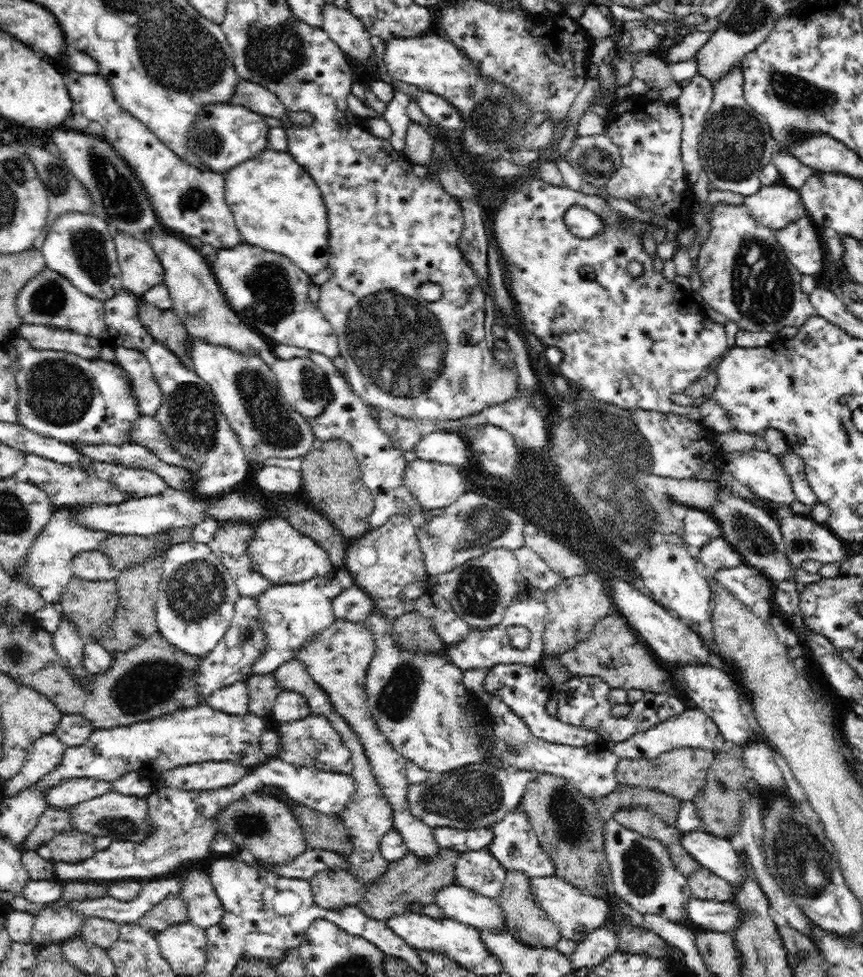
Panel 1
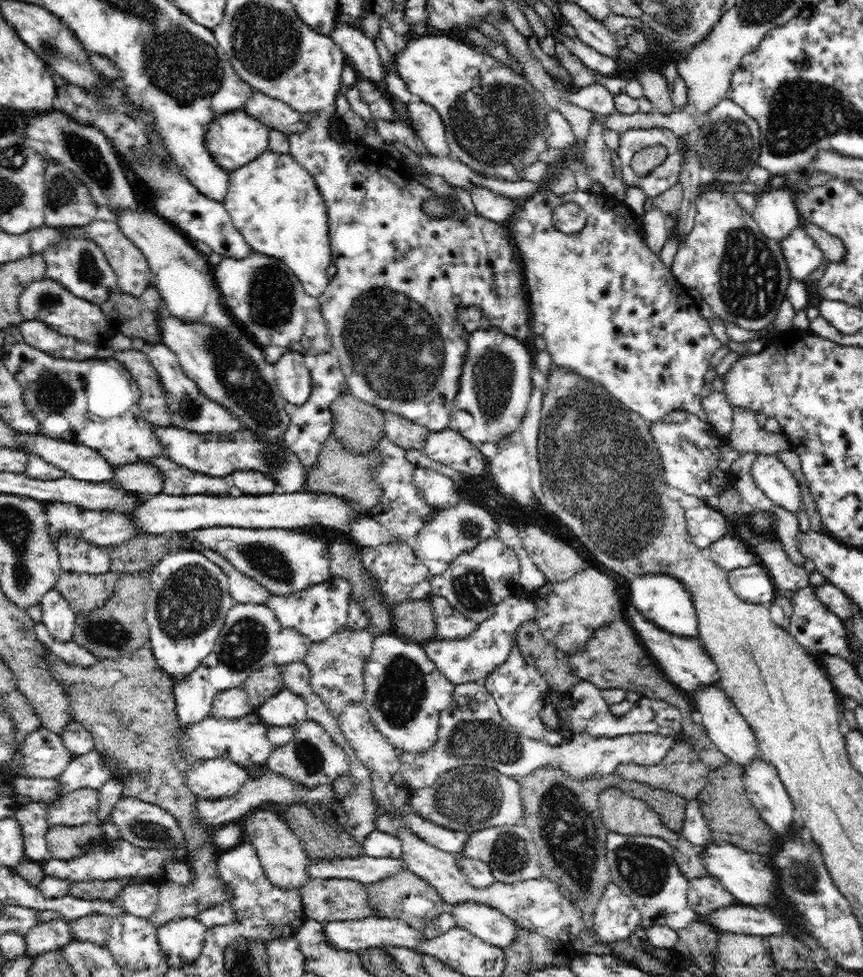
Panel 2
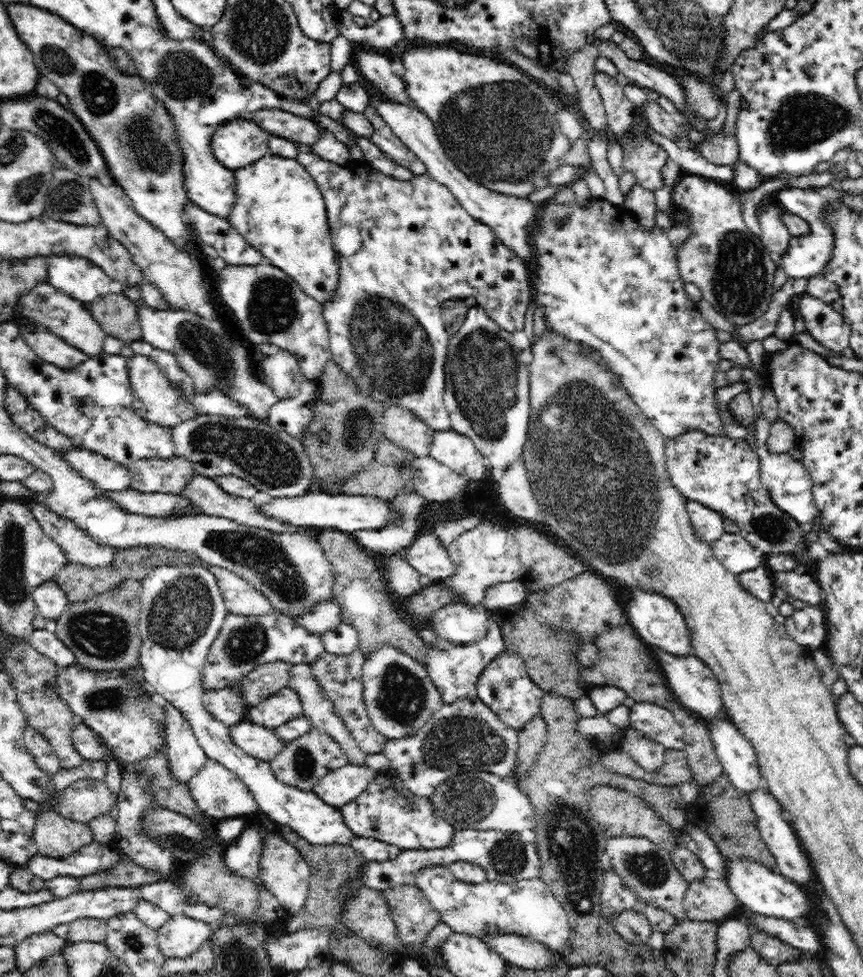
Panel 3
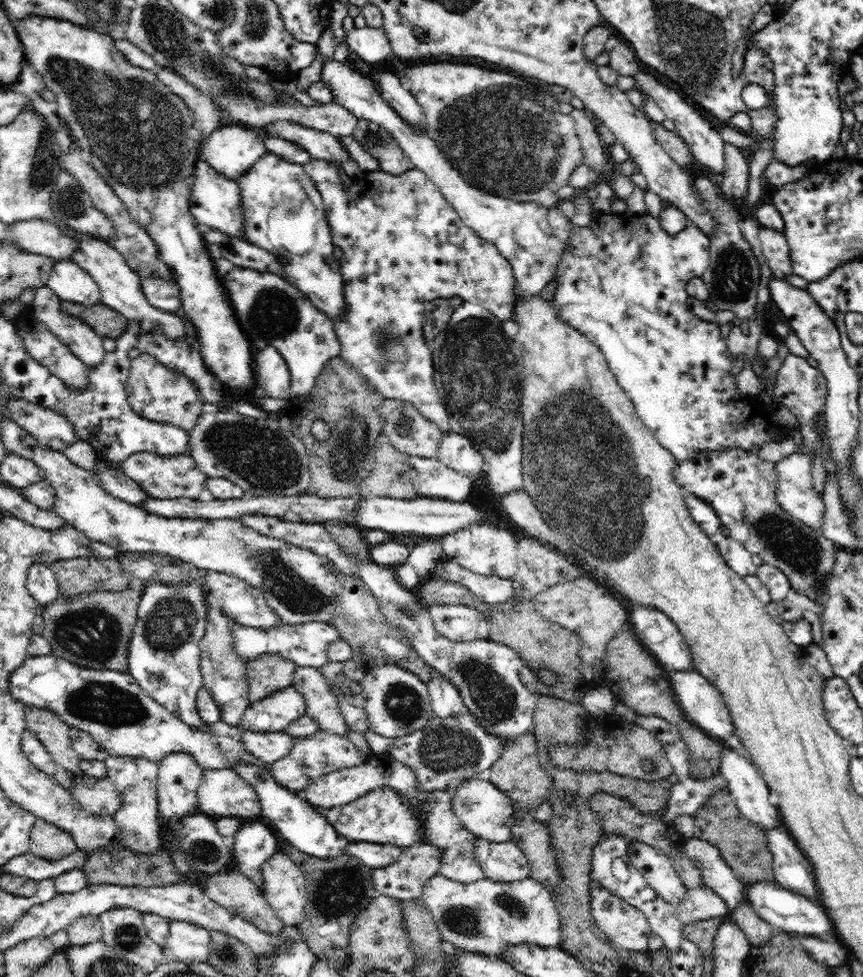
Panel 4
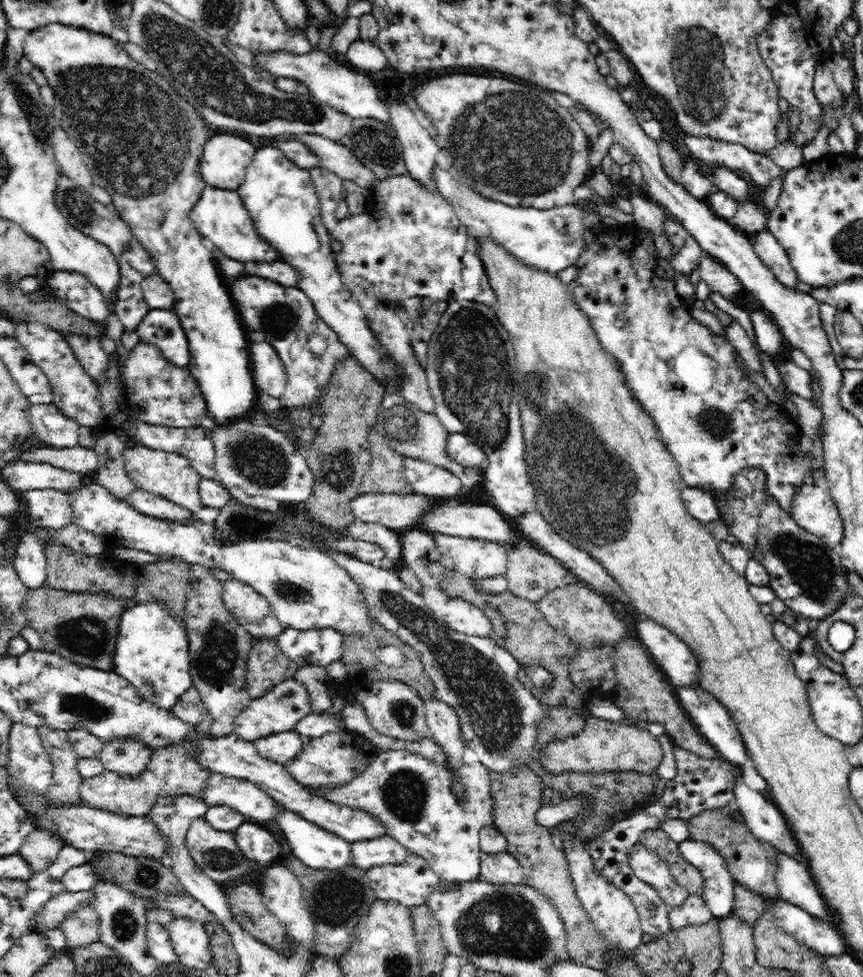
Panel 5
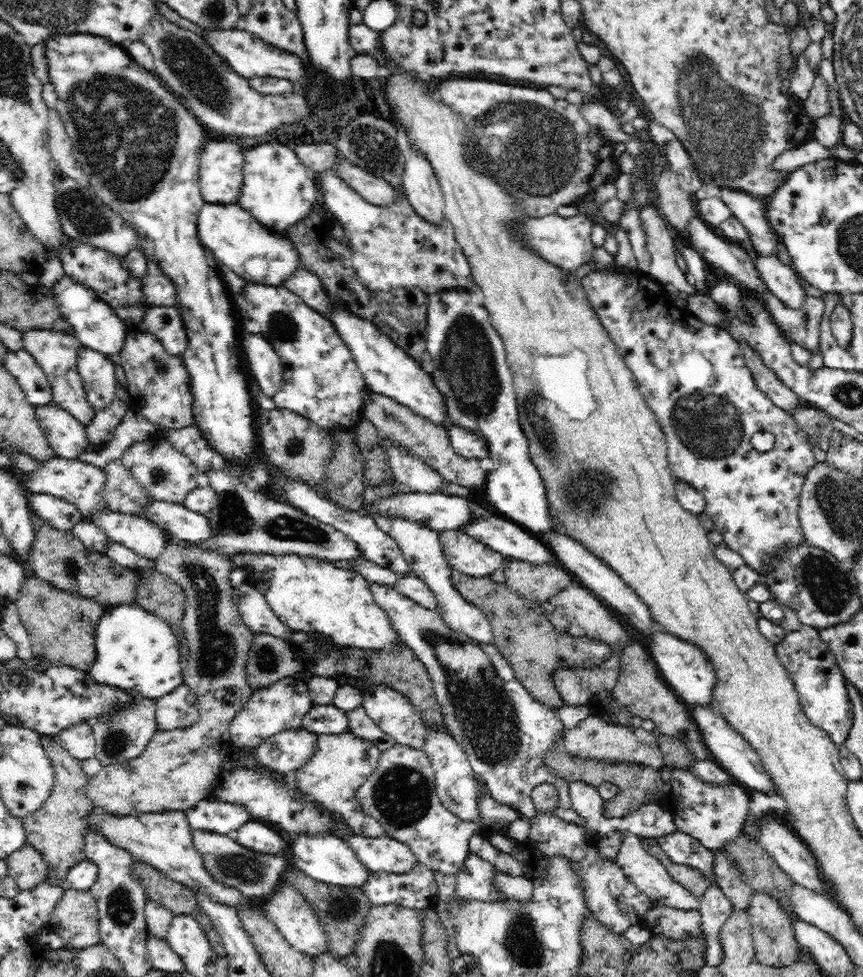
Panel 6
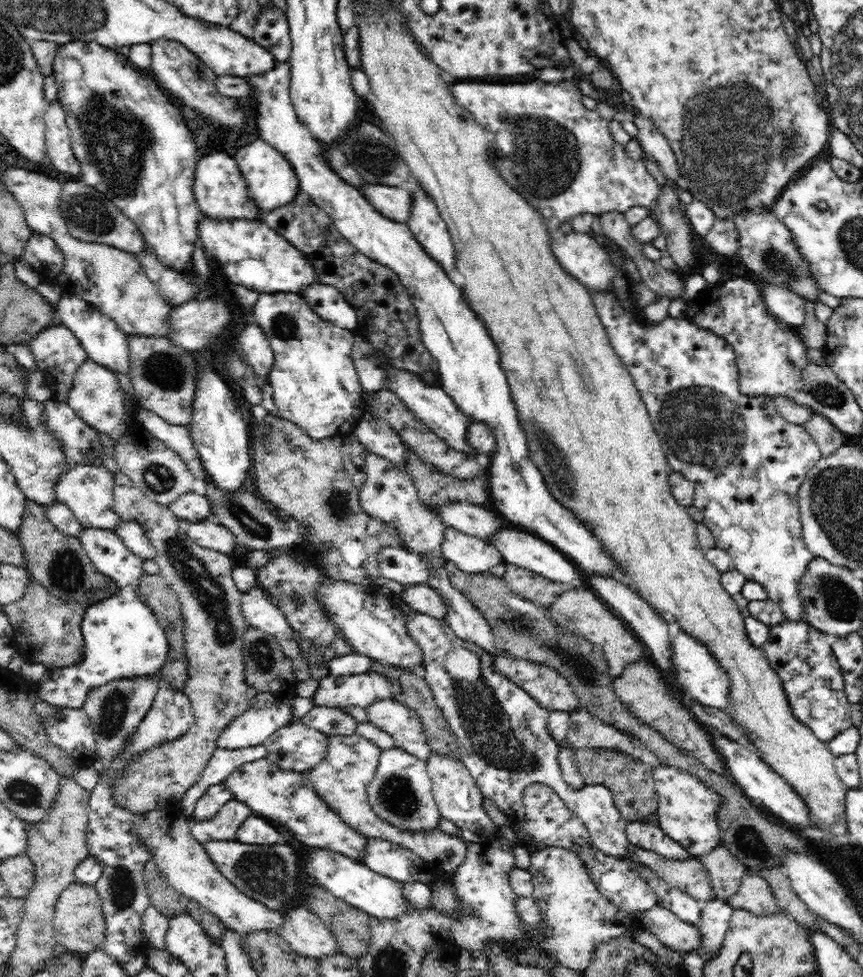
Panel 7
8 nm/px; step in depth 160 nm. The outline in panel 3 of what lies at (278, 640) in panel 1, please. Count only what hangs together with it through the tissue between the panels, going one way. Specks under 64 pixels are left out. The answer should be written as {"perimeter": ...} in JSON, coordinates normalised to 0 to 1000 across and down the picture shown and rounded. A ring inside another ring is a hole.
{"perimeter":[[[387,612],[364,619],[358,628],[341,633],[342,637],[359,648],[371,651],[375,647],[388,646],[396,638],[394,619],[387,615]]]}

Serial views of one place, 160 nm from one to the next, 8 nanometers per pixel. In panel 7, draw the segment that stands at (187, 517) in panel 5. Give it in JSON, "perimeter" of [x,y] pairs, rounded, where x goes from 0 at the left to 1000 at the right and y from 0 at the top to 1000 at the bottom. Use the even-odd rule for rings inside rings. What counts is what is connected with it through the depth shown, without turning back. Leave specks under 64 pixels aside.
{"perimeter":[[[240,531],[232,534],[212,535],[217,549],[231,559],[249,562],[250,565],[262,566],[267,570],[276,567],[277,560],[271,554],[271,547],[255,535],[246,535]]]}

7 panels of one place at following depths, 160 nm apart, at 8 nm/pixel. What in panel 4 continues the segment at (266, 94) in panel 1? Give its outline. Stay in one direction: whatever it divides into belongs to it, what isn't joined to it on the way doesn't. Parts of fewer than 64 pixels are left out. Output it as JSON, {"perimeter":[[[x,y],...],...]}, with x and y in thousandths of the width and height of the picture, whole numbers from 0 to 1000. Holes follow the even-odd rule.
{"perimeter":[[[321,122],[312,126],[309,132],[314,138],[346,148],[360,158],[362,163],[393,166],[397,170],[408,163],[394,143],[345,124]]]}

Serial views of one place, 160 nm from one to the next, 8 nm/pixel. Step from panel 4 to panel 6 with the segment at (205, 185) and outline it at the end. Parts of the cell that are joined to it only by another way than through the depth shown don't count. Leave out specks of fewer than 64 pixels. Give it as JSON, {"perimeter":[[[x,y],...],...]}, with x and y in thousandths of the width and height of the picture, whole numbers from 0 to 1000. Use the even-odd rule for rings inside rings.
{"perimeter":[[[238,207],[228,219],[228,234],[232,248],[248,259],[255,274],[270,276],[289,290],[328,293],[349,272],[337,245],[313,236],[276,208]]]}

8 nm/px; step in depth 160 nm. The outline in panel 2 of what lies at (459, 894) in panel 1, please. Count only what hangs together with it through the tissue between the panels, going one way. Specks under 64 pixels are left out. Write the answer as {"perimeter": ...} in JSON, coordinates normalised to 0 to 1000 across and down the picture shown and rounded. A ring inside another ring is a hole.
{"perimeter":[[[531,922],[520,927],[528,946],[577,970],[589,970],[598,959],[594,942],[586,934],[556,922]]]}

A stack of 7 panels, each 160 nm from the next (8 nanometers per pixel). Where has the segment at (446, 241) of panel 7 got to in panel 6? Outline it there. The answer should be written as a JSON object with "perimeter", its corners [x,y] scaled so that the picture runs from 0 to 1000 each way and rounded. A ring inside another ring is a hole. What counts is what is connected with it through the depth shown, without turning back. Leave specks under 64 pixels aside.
{"perimeter":[[[482,153],[468,166],[463,191],[486,221],[501,228],[514,225],[516,205],[509,184],[502,170]]]}

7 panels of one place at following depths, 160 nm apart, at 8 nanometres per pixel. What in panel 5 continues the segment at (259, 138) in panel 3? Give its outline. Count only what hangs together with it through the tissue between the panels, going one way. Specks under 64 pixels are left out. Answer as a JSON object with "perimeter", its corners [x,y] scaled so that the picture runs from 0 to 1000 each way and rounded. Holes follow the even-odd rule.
{"perimeter":[[[249,134],[236,147],[231,171],[239,189],[275,193],[298,153],[284,139]]]}

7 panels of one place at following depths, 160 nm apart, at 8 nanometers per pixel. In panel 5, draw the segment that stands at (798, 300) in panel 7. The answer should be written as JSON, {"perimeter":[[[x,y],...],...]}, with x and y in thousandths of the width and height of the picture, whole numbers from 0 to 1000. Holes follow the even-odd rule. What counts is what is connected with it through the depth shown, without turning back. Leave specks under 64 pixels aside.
{"perimeter":[[[890,235],[878,236],[869,240],[873,253],[876,260],[882,264],[885,270],[893,274],[908,292],[915,292],[917,295],[924,295],[924,278],[917,271],[911,255],[902,248],[902,245]]]}

